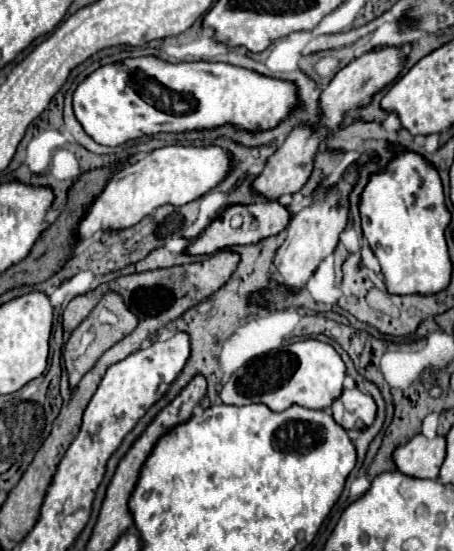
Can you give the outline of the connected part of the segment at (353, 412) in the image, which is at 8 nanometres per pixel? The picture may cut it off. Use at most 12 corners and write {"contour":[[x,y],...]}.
{"contour":[[345,390],[331,410],[337,424],[357,432],[377,416],[375,400]]}

